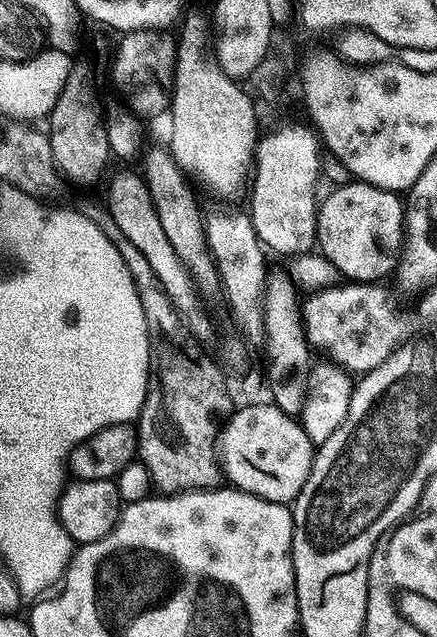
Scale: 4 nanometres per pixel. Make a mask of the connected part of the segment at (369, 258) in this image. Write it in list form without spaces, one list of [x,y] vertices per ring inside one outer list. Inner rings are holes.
[[[358,181],[348,182],[344,187],[329,192],[324,199],[322,196],[318,204],[317,247],[344,280],[371,285],[388,278],[383,269],[383,243],[379,243],[379,233],[383,233],[383,209],[404,209],[404,200],[393,191]]]

